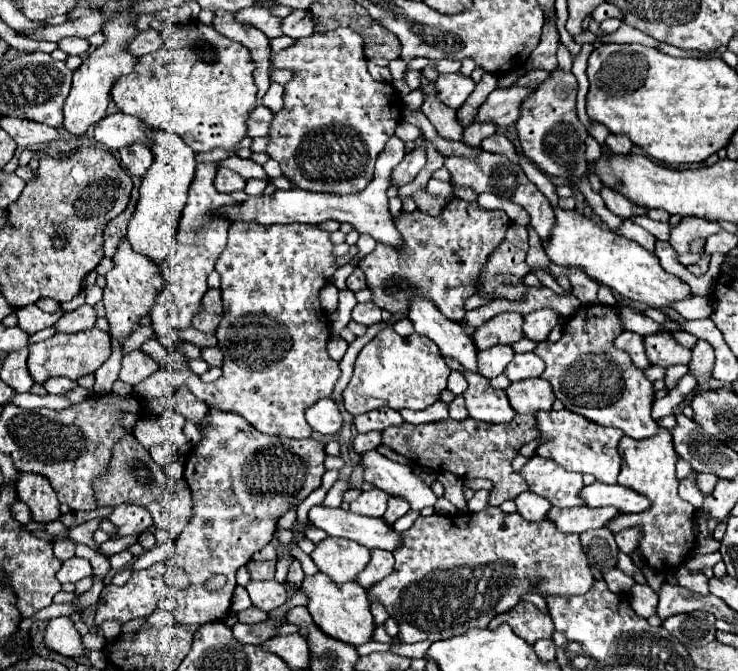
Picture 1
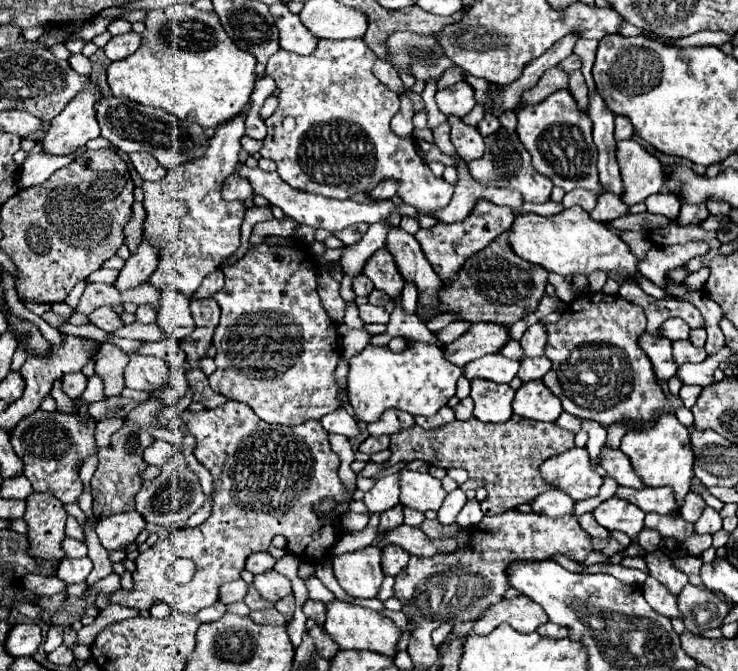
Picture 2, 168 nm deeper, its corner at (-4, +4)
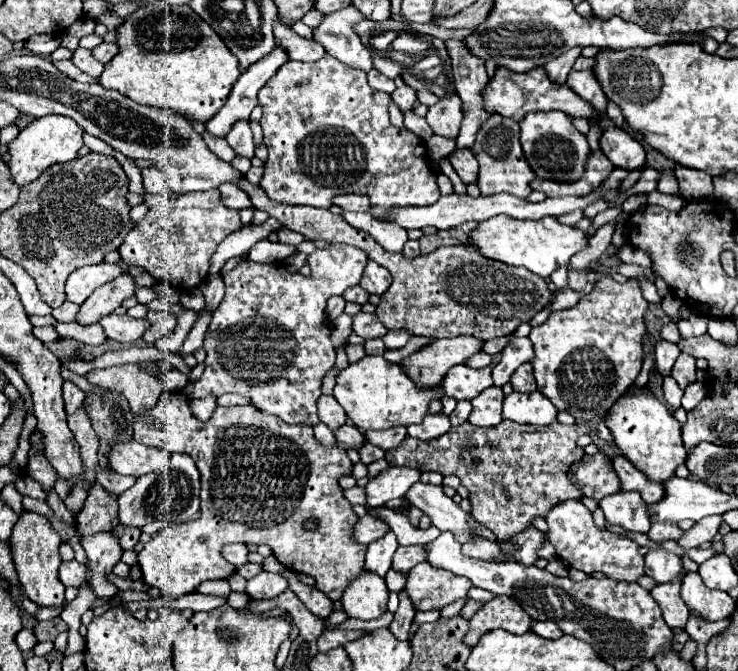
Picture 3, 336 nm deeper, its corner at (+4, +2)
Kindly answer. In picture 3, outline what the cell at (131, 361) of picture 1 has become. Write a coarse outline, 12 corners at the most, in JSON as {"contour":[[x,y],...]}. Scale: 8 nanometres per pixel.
{"contour":[[137,364],[91,370],[89,384],[115,388],[133,416],[153,408],[165,390]]}

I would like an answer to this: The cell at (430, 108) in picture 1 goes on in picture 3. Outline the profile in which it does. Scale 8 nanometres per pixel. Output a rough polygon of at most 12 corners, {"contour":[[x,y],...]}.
{"contour":[[457,150],[451,164],[465,186],[477,184],[479,162],[471,150]]}

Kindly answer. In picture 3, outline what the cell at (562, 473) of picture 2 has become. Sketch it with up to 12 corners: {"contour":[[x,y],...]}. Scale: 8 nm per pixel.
{"contour":[[603,452],[585,456],[569,477],[597,502],[621,490]]}

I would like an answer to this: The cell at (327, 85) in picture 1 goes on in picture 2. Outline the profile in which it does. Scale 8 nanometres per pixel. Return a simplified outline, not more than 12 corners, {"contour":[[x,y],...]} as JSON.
{"contour":[[363,38],[267,62],[261,156],[347,200],[383,178],[423,212],[453,184],[399,140]]}

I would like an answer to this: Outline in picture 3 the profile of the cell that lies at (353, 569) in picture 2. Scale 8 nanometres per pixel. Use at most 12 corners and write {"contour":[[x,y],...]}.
{"contour":[[359,574],[343,594],[351,618],[387,610],[389,590],[375,574]]}

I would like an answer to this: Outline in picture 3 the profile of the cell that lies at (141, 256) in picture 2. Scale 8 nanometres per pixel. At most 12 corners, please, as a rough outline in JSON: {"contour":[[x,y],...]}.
{"contour":[[131,274],[97,288],[77,314],[77,324],[97,324],[135,292]]}

